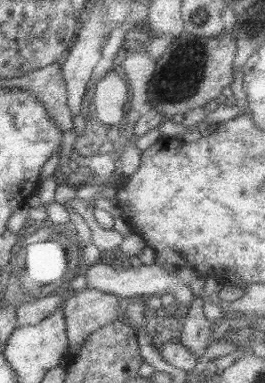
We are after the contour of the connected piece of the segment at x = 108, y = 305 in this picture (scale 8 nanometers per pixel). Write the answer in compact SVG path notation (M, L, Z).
M86 288L84 291L76 291L74 297L69 297L66 301L63 301L63 310L67 331L67 343L68 346L68 359L73 360L73 357L76 357L80 353L80 349L83 344L87 342L87 338L99 330L99 328L107 325L107 323L115 323L117 320L117 313L119 313L119 302L120 299L118 296L104 293L100 290Z

